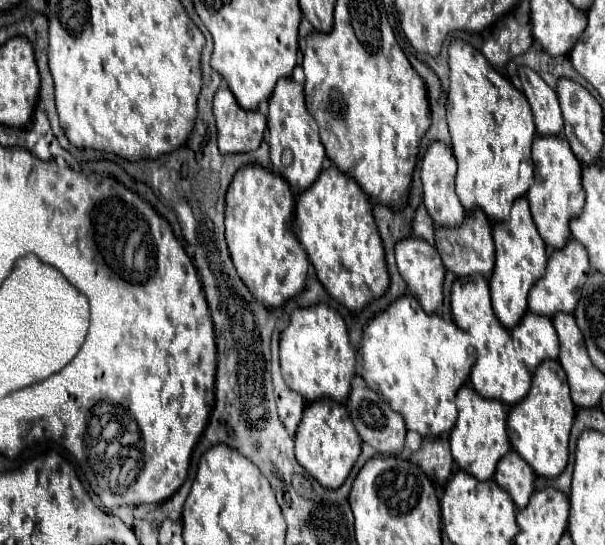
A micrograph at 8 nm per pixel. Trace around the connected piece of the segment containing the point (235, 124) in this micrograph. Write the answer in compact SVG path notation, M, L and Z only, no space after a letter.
M226 85L214 95L214 117L222 155L246 153L260 147L266 131L266 117L260 111L242 109Z

